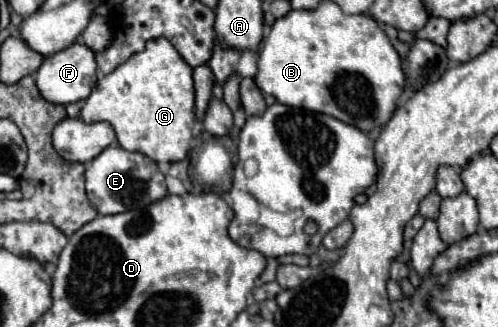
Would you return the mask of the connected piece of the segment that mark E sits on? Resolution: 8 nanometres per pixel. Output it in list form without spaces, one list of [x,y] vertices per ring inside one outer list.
[[[110,145],[96,159],[90,161],[86,169],[86,193],[88,201],[100,215],[124,213],[130,209],[140,209],[154,201],[166,197],[164,175],[158,171],[156,163],[142,153],[130,153],[120,145]]]

